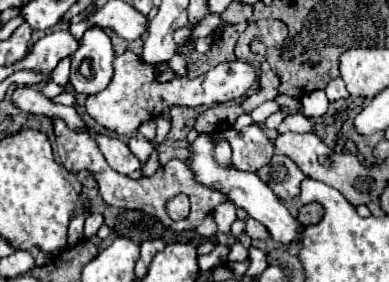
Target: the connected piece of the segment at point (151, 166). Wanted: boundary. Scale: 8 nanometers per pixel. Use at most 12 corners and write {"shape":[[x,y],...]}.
{"shape":[[153,150],[149,160],[141,166],[143,178],[159,170],[159,152]]}

